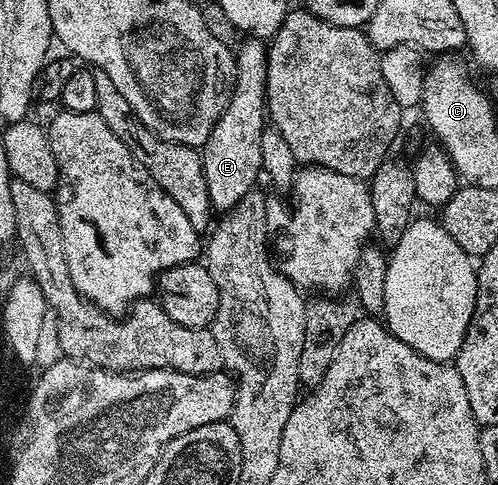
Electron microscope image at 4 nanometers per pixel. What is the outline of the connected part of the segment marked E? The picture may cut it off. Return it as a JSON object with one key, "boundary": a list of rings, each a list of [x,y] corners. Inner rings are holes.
{"boundary":[[[254,38],[244,41],[240,48],[234,49],[235,81],[231,97],[201,149],[209,202],[219,214],[237,206],[237,202],[256,187],[255,179],[260,179],[263,171],[261,136],[267,110],[267,44]]]}

